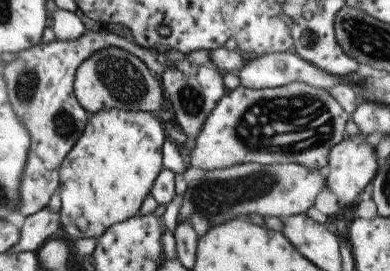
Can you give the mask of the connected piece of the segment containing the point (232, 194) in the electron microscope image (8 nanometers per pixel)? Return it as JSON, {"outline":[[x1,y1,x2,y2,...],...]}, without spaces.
{"outline":[[245,163,239,166,208,170,200,179,187,183,182,208,177,221,190,221,196,235,206,235,212,227,248,215,284,218,306,213,326,189,326,177,320,169,310,171,298,163,260,165]]}

